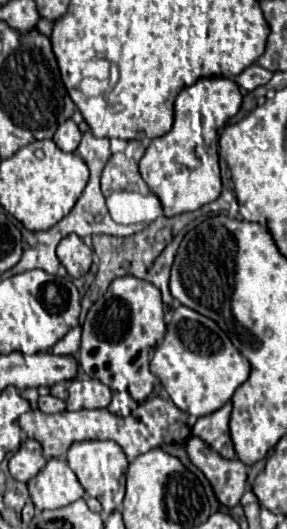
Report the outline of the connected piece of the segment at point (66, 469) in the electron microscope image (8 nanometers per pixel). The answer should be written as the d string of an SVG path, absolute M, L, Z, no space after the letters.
M50 459L42 473L28 481L28 491L36 509L60 509L84 497L74 471L60 459Z

